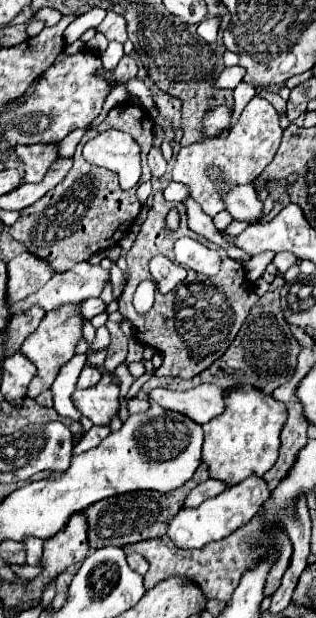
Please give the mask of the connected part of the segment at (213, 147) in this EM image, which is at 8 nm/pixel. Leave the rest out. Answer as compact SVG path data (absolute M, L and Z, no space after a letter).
M255 95L247 107L243 109L237 125L233 125L233 131L223 137L223 139L207 139L203 143L193 143L189 147L181 147L173 165L173 181L183 183L189 191L189 195L203 207L203 211L209 217L215 217L219 211L225 209L223 203L223 195L221 189L217 185L217 181L211 181L211 177L207 175L209 169L217 167L225 173L225 177L233 177L233 187L235 185L247 185L253 183L261 171L273 161L279 143L281 143L281 125L279 125L279 115L273 109L273 105L269 101L265 101L263 97Z

